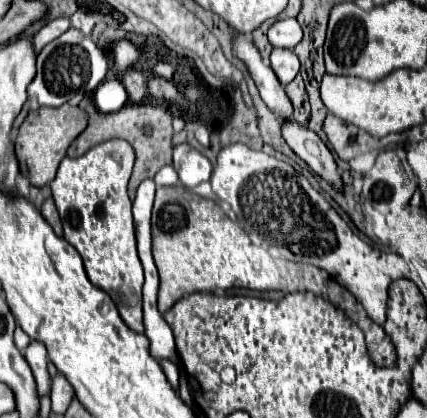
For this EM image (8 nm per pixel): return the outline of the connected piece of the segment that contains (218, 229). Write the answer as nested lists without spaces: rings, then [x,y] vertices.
[[[168,186],[168,188],[158,188],[156,190],[156,198],[154,198],[154,208],[152,208],[152,256],[160,274],[160,288],[158,288],[158,310],[164,314],[166,310],[172,308],[172,304],[176,304],[176,300],[180,300],[186,294],[194,294],[194,292],[213,292],[216,288],[252,288],[252,290],[282,290],[284,294],[290,292],[312,292],[316,296],[322,296],[324,300],[328,300],[334,308],[342,310],[350,320],[354,320],[362,332],[366,334],[366,346],[368,346],[368,354],[372,358],[372,362],[380,368],[388,368],[396,362],[396,348],[392,344],[392,340],[388,338],[388,334],[384,332],[382,326],[378,326],[376,322],[368,320],[366,312],[360,308],[360,304],[356,304],[356,300],[352,300],[352,294],[340,286],[336,280],[332,280],[332,276],[316,266],[310,264],[300,264],[300,262],[290,262],[284,258],[272,258],[268,254],[268,250],[264,250],[262,246],[256,246],[250,242],[248,234],[236,224],[232,222],[224,210],[208,198],[200,198],[198,194],[186,190],[184,186]]]

